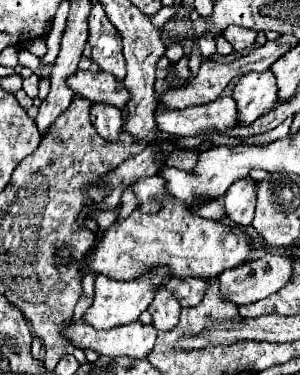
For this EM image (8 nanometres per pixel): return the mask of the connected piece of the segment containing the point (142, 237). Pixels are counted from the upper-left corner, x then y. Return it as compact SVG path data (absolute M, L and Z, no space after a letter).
M165 197L159 213L147 215L135 209L125 221L111 225L99 239L97 249L85 257L83 263L89 265L93 273L103 273L123 281L139 279L159 267L169 267L169 277L175 279L197 277L209 281L219 277L225 269L243 265L253 249L255 247L247 229L227 227L219 221L203 219L191 213L185 203Z

